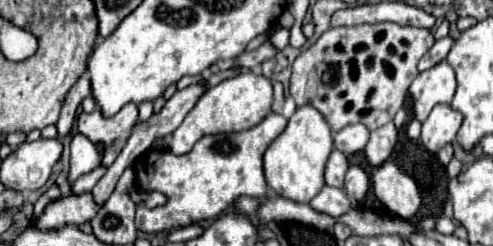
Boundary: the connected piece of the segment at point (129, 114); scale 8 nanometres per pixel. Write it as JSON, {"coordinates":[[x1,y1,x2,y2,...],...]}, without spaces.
{"coordinates":[[126,104,116,116,104,118,100,110,94,110,90,114,82,112,78,116,78,132,84,134,90,142,104,144,102,150,102,166,110,166,116,160,116,154,120,154,124,142,128,140,128,130,138,122,138,106]]}

